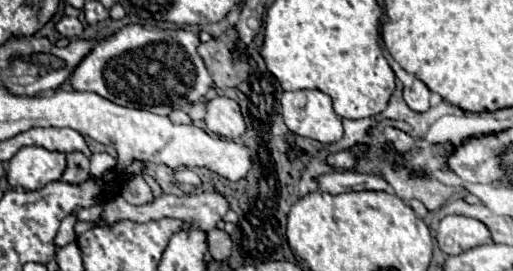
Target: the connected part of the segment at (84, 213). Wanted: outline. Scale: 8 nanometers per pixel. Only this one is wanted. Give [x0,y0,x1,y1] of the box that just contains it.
[75,204,103,222]

